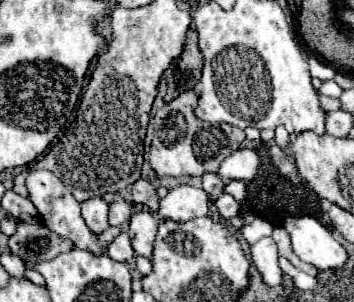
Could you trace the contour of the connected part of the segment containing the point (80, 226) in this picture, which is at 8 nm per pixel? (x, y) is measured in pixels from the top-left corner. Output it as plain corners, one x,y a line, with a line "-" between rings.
34,170
28,174
26,178
26,188
30,192
30,202
36,206
38,210
38,216
40,216
40,222
56,232
58,236
70,240
74,244
74,248
80,248
80,250
86,250
86,252
92,252
94,256
102,256
108,252
108,246
106,244
100,244
98,242
98,234
94,234
84,218
80,216
80,204
76,202
76,198
68,192
68,188
64,188
64,182
54,174
54,172
48,172
48,170

